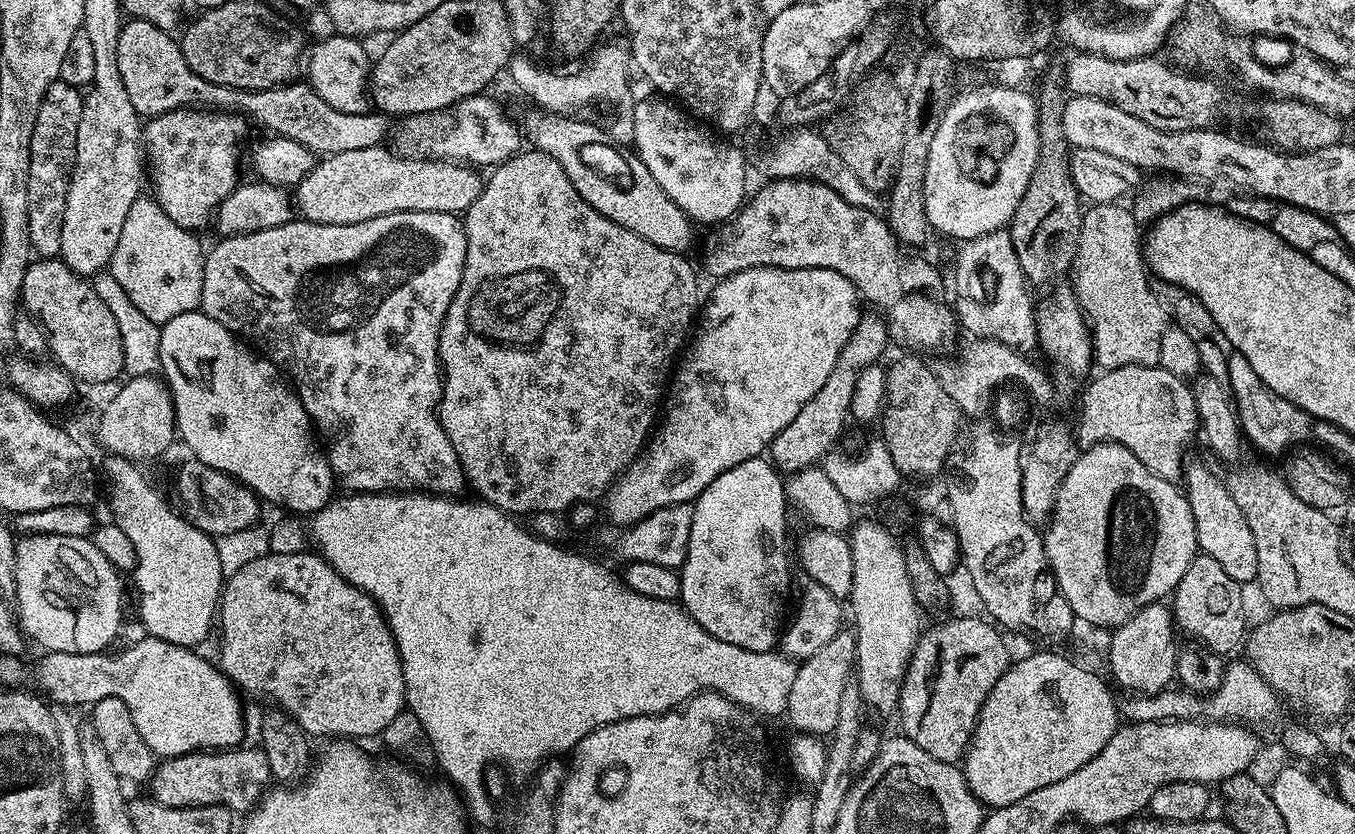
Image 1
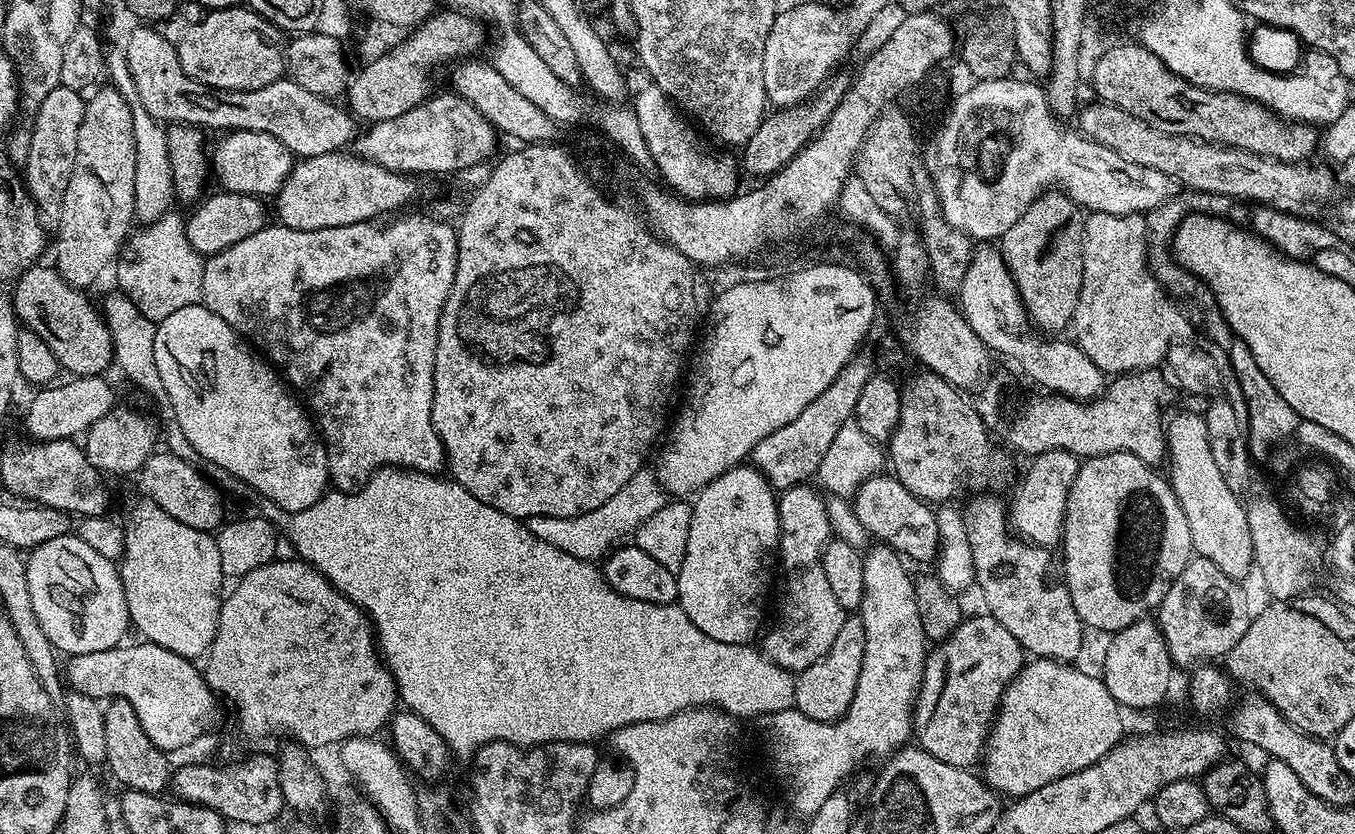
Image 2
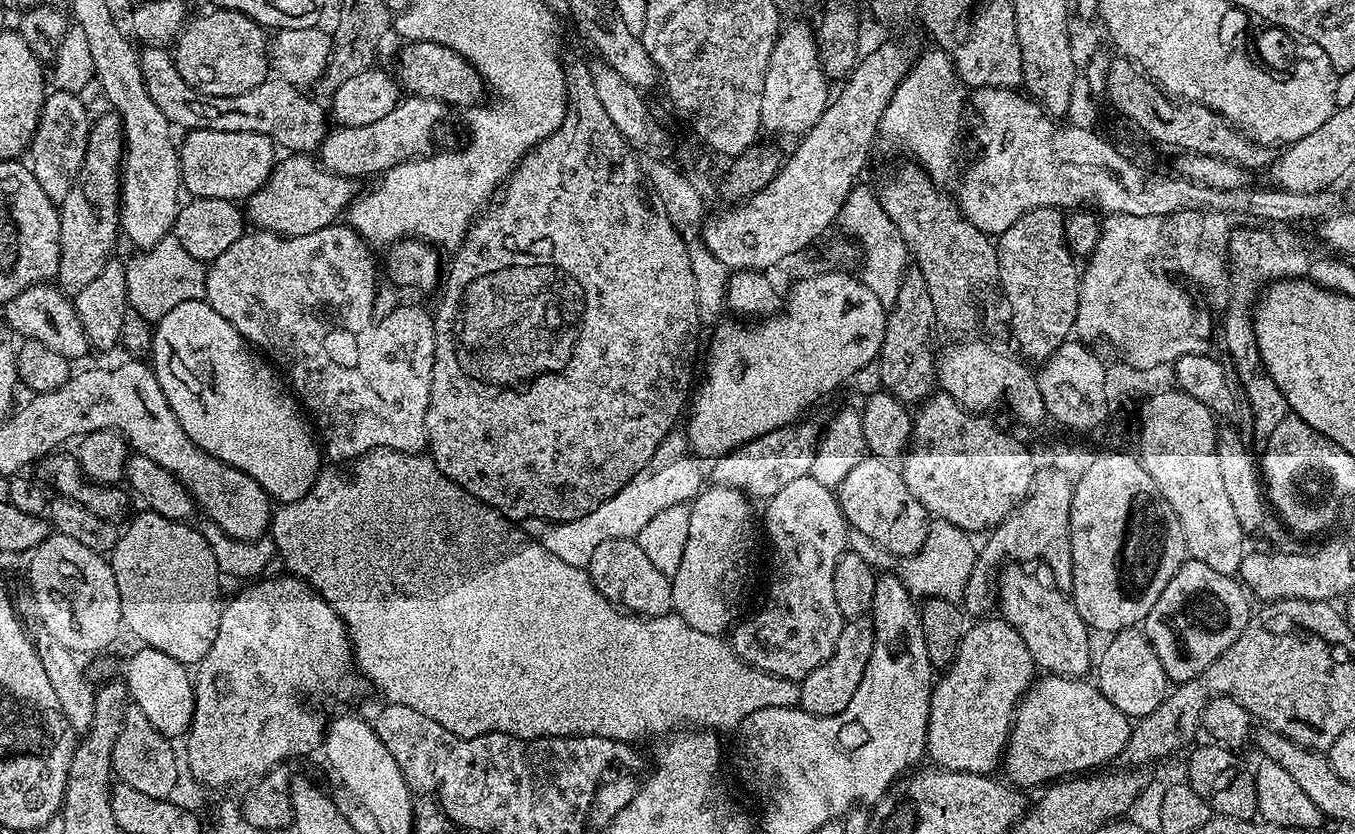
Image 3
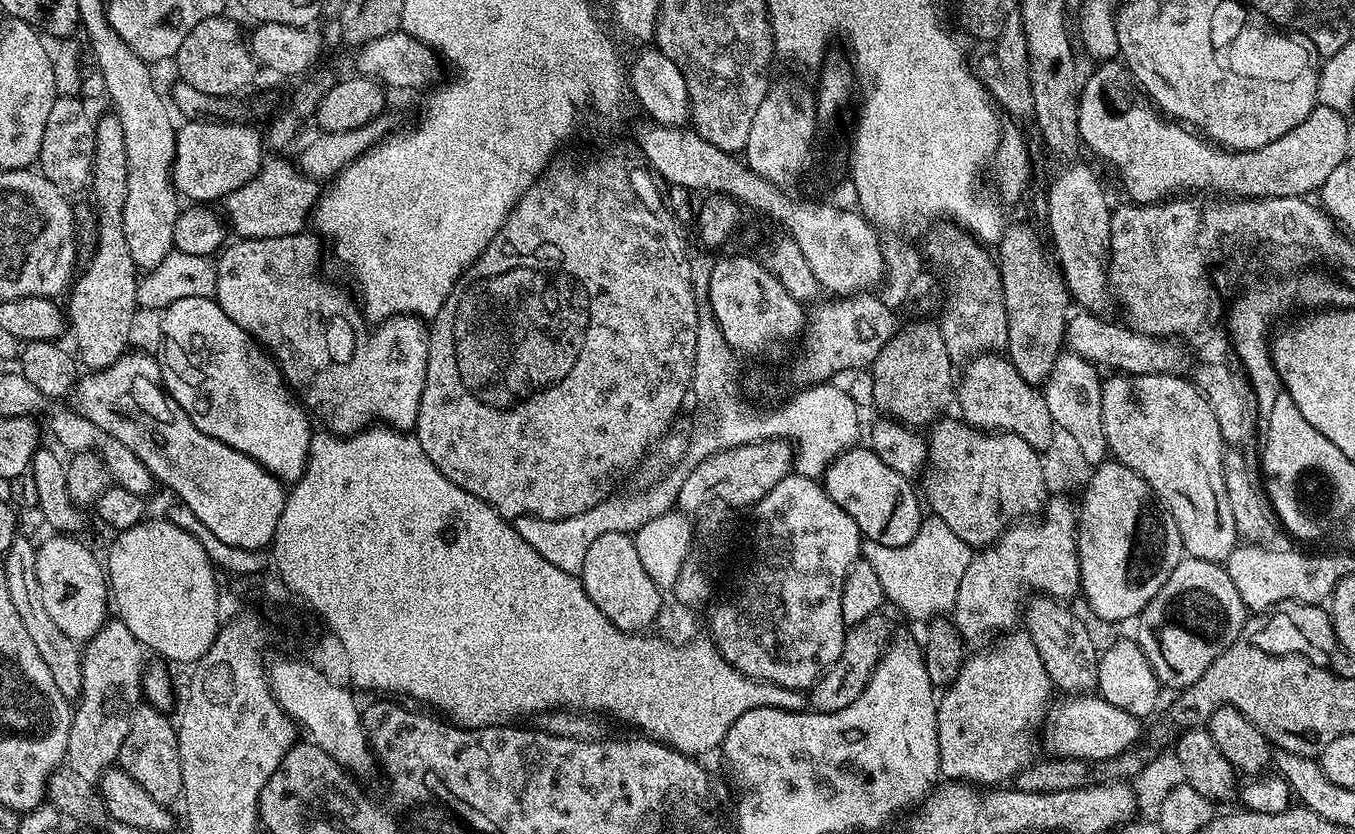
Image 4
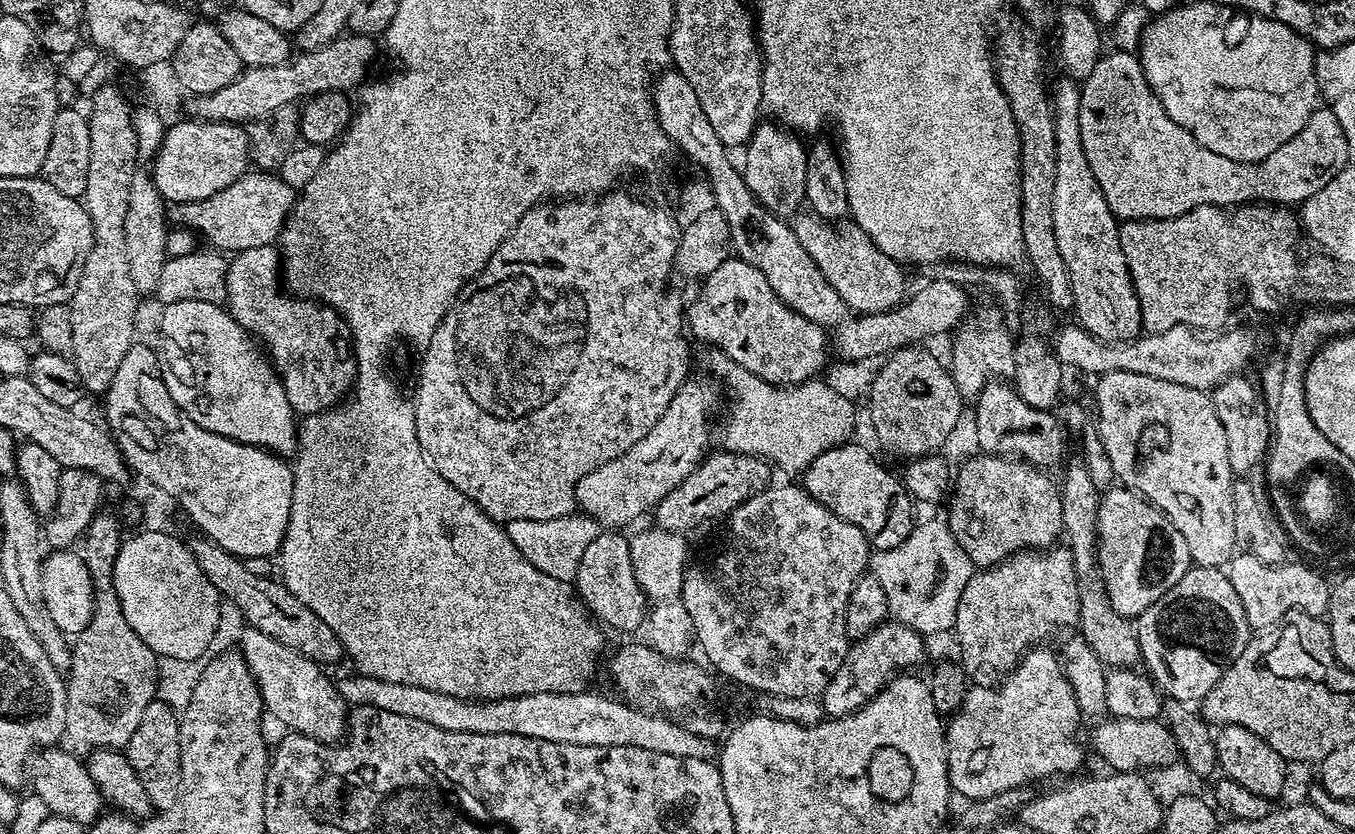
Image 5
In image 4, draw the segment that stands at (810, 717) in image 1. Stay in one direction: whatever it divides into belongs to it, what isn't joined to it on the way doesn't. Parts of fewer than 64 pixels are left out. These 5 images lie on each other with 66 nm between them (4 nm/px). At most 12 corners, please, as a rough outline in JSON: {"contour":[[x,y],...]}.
{"contour":[[884,614],[851,625],[810,689],[820,714],[862,694],[893,635]]}

